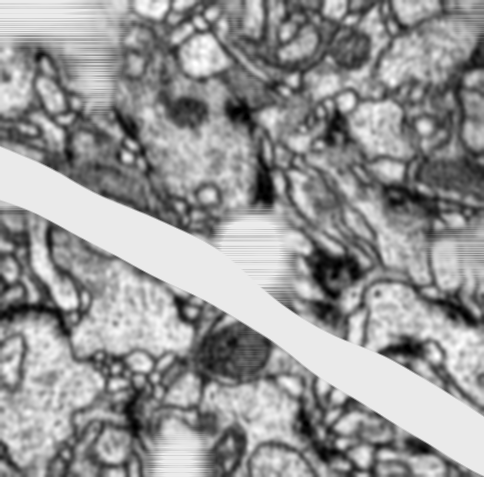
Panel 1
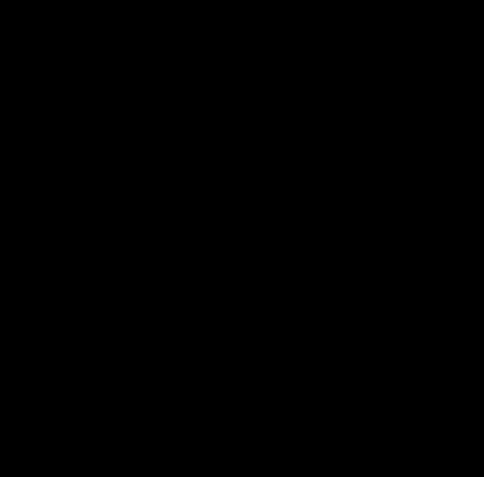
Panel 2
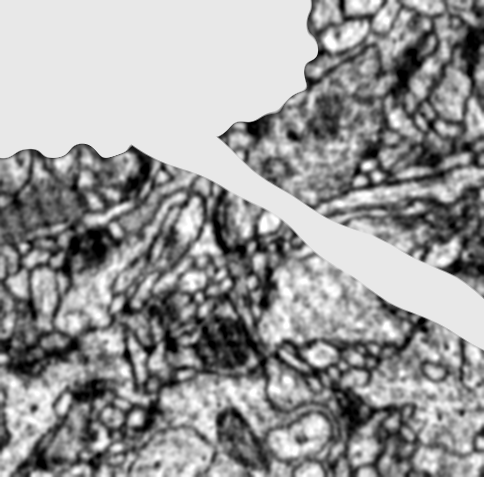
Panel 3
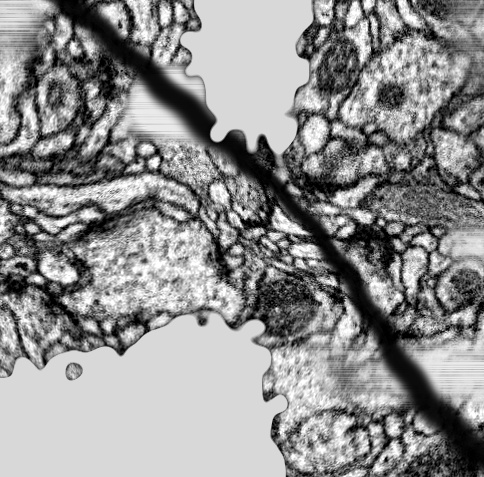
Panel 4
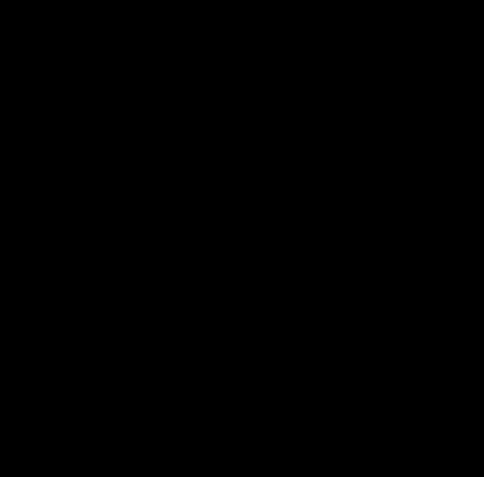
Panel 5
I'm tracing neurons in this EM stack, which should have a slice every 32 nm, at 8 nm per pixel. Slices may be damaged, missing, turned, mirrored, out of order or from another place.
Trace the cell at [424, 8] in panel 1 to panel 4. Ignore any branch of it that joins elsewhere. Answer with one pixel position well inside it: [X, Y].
[389, 24]

